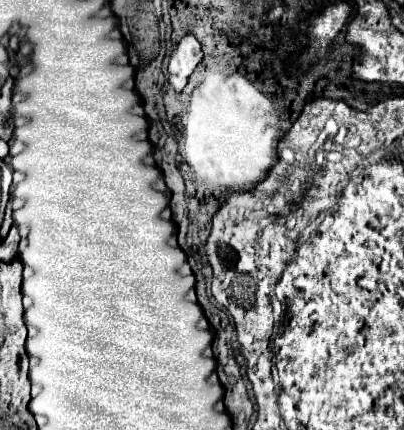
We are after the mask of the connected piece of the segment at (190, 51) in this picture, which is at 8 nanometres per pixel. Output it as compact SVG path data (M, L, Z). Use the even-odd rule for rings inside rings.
M185 35L173 55L171 55L171 61L169 61L169 87L175 91L175 93L181 93L183 87L187 85L187 79L189 75L195 71L195 67L199 65L199 61L203 59L203 51L201 51L201 45L199 41L193 37L193 35Z

